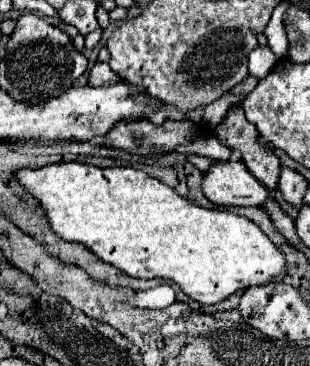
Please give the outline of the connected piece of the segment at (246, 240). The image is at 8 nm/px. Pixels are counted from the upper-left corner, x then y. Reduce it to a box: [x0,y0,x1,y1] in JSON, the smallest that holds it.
[18,162,288,306]

